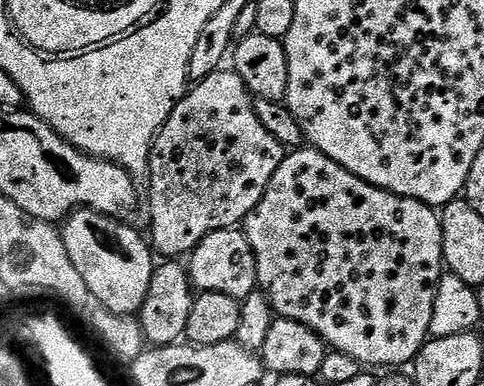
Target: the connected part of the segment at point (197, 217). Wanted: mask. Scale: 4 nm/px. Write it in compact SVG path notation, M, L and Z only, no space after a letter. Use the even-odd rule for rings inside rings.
M221 68L219 73L195 82L184 94L183 99L176 104L170 119L166 119L166 123L152 140L152 150L148 156L148 168L146 170L146 176L148 176L148 213L152 216L151 248L159 256L161 253L161 258L180 259L191 254L196 245L202 243L202 239L206 239L206 235L210 235L214 231L237 228L248 218L250 211L254 211L254 207L258 207L262 195L266 195L266 187L270 187L270 179L274 179L274 171L278 171L278 167L284 162L285 156L284 146L278 143L278 139L274 139L274 135L270 135L270 131L266 131L266 127L262 127L262 119L258 119L256 103L252 94L248 92L246 83L231 68Z

